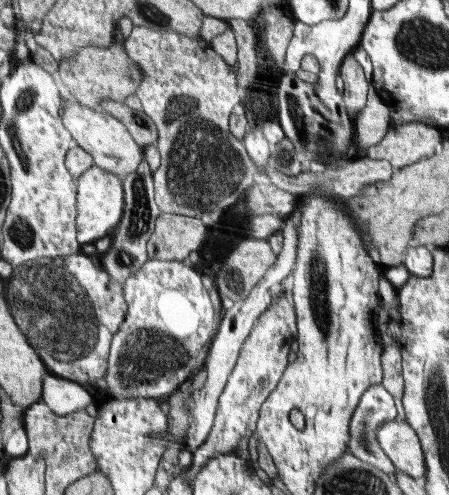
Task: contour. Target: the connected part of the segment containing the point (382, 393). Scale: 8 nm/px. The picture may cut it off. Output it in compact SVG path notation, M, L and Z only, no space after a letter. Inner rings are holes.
M373 385L368 387L351 417L352 448L348 448L348 452L352 452L354 456L360 456L360 460L364 460L368 464L376 464L376 468L392 479L397 474L397 469L380 447L378 430L383 424L396 420L397 416L398 412L393 397L384 389L384 386Z

